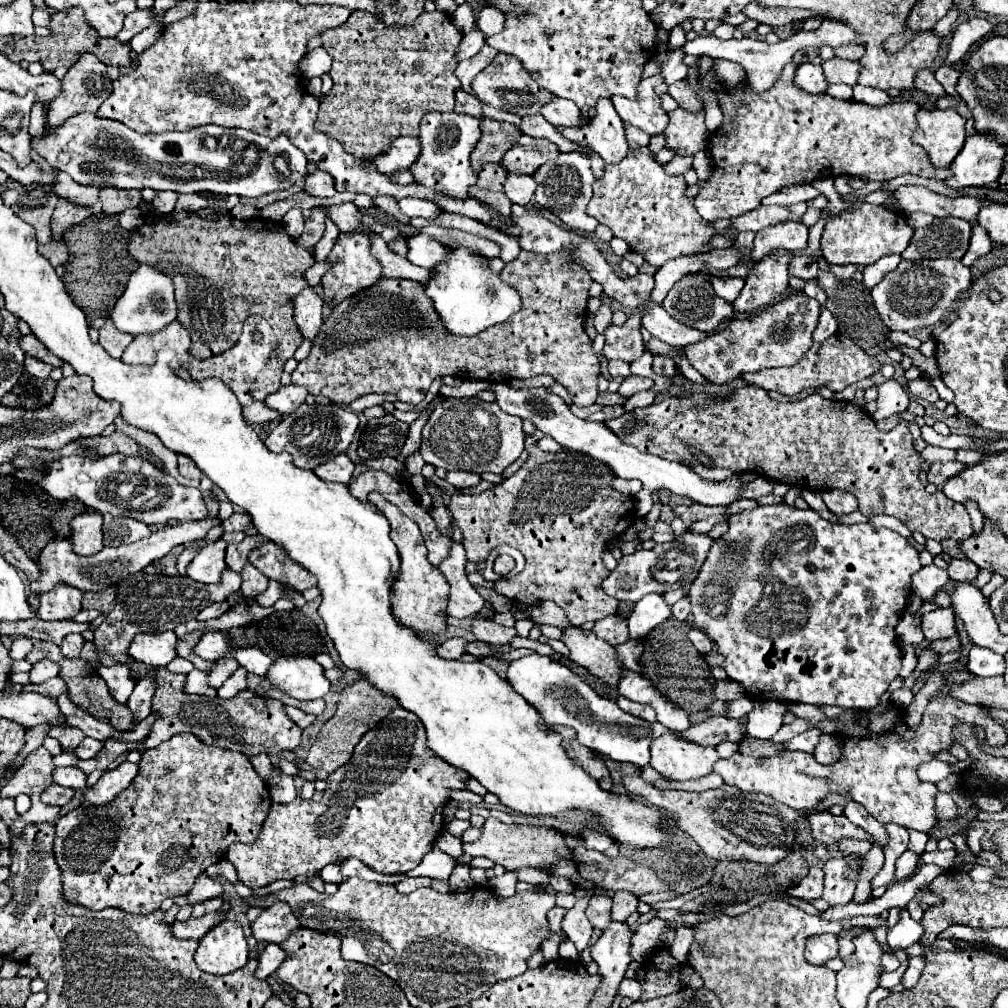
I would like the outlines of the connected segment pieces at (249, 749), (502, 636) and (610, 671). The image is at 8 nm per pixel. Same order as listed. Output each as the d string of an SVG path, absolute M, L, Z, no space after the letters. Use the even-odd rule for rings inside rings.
M165 668L157 670L157 692L153 696L153 712L161 718L153 724L157 734L157 744L163 740L187 732L203 740L205 744L215 744L219 748L243 752L247 758L257 754L279 754L283 750L295 750L301 742L301 728L285 714L285 706L279 700L269 700L269 712L257 712L249 704L249 690L237 694L235 698L221 700L209 696L197 696L183 692L185 674L171 674Z
M479 614L473 616L473 620L475 622L473 622L471 632L475 634L475 638L481 640L481 642L487 642L491 646L507 646L517 636L515 630L505 628L505 626L499 626L493 620L483 620Z
M577 626L563 630L563 642L571 650L569 660L587 668L607 686L617 686L623 666L617 660L617 652L611 644L595 638L593 632L583 632Z

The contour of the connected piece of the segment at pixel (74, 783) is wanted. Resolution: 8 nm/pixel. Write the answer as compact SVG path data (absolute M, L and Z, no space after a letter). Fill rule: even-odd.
M55 768L53 780L59 786L69 786L69 788L75 788L75 790L87 788L87 774L81 772L79 768Z

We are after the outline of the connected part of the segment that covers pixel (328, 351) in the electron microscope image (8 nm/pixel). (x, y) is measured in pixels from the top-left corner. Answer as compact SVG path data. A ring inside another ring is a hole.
M521 250L519 256L509 262L499 276L519 292L523 308L507 322L491 326L489 330L473 338L453 336L443 328L431 300L425 294L423 284L413 280L381 280L373 288L355 294L349 300L343 300L331 312L331 316L323 322L319 336L313 340L311 354L291 372L291 384L305 386L311 396L325 396L335 404L349 404L355 398L371 392L393 394L401 402L419 404L437 376L453 376L459 380L507 382L513 378L531 378L537 374L547 374L567 388L575 406L595 404L599 394L599 360L583 328L589 300L587 290L593 282L591 276L581 266L567 264L567 256L563 252L542 255L525 250Z

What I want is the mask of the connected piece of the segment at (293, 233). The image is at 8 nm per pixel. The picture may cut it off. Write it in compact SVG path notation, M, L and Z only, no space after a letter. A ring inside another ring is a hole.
M289 210L285 216L283 216L283 226L285 226L285 232L291 236L291 238L299 238L301 232L303 232L303 224L305 224L305 218L301 214L301 210Z

